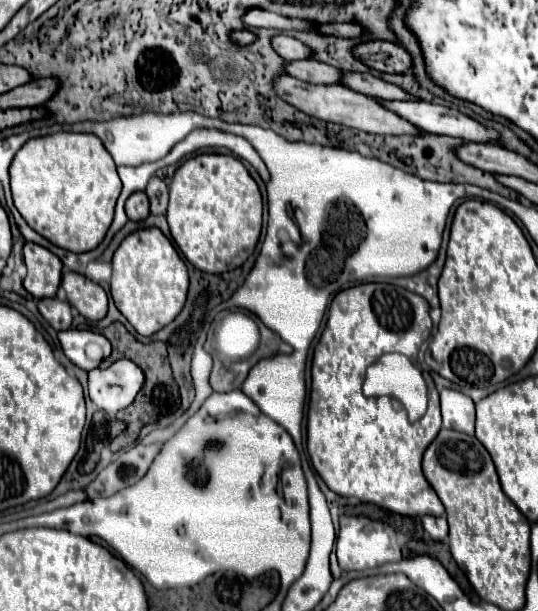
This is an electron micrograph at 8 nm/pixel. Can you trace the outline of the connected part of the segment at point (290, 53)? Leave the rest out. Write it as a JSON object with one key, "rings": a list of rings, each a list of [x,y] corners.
{"rings":[[[274,36],[272,38],[272,46],[278,54],[282,54],[284,60],[310,60],[314,58],[314,50],[308,50],[300,40],[292,38],[292,36]]]}

